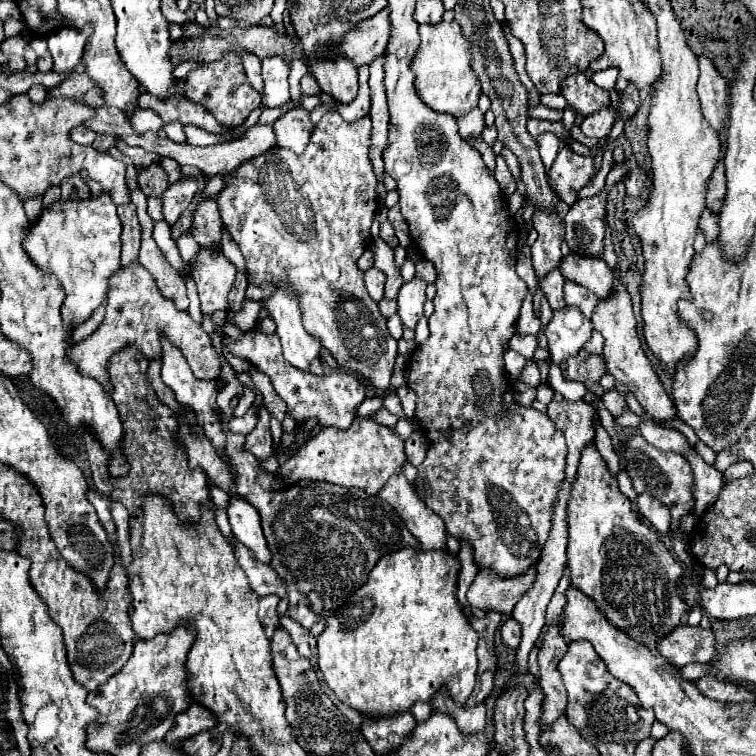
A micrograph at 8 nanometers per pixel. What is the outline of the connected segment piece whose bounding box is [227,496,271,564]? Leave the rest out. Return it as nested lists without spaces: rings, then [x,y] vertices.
[[[231,496],[231,504],[227,508],[227,514],[229,514],[229,524],[233,528],[235,538],[253,552],[255,560],[269,564],[271,552],[269,552],[267,540],[263,536],[259,512],[251,504],[247,504],[245,500],[239,500],[239,496]]]

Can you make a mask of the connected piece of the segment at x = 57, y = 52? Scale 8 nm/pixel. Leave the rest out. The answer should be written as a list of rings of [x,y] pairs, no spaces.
[[[57,28],[49,34],[49,52],[53,56],[53,72],[59,76],[67,76],[81,62],[83,44],[87,40],[87,32],[77,32],[73,28]]]

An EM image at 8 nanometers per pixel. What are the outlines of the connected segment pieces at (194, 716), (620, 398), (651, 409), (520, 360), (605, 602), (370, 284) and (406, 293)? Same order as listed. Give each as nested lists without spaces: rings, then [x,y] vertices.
[[[191,702],[185,712],[177,714],[173,728],[165,734],[163,740],[167,744],[177,744],[185,738],[195,736],[197,732],[211,730],[213,726],[215,726],[215,720],[211,720],[211,714],[207,714],[207,710],[203,710],[203,706]]]
[[[617,388],[607,390],[607,392],[601,396],[601,402],[603,402],[603,406],[613,414],[613,418],[619,418],[625,410],[629,410],[627,398],[625,398]]]
[[[617,280],[615,284],[615,292],[597,304],[593,316],[591,316],[593,328],[597,332],[601,332],[601,336],[605,338],[605,346],[603,346],[603,356],[607,362],[607,372],[621,384],[627,386],[627,390],[637,398],[637,402],[643,406],[643,410],[659,420],[659,422],[667,422],[667,420],[677,420],[677,408],[673,404],[673,400],[667,396],[651,360],[647,358],[639,334],[637,334],[637,320],[633,316],[633,308],[631,308],[631,298],[625,290],[625,286]]]
[[[509,348],[507,354],[505,354],[505,370],[517,380],[519,374],[521,374],[521,370],[523,370],[523,366],[525,366],[525,358],[519,352],[515,352],[515,350]]]
[[[593,442],[581,454],[577,480],[571,488],[571,500],[567,508],[569,508],[567,560],[571,570],[571,586],[579,588],[585,596],[589,596],[611,624],[627,632],[627,636],[645,644],[653,654],[659,654],[657,650],[659,640],[669,636],[673,628],[683,624],[689,614],[685,598],[677,592],[683,568],[659,540],[657,532],[651,526],[643,524],[639,516],[631,510],[631,502],[619,492],[617,478],[609,474],[607,464],[597,452]]]
[[[369,268],[365,270],[365,286],[367,286],[367,292],[371,294],[373,300],[381,300],[383,298],[383,286],[385,286],[385,274],[379,270],[379,268]]]
[[[413,278],[411,282],[403,284],[397,294],[397,314],[401,316],[403,326],[411,330],[417,326],[417,320],[423,316],[425,288],[427,282],[423,282],[421,278]]]

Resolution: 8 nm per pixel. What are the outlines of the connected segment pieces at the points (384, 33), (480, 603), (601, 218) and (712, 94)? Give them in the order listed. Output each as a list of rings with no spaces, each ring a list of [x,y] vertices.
[[[385,8],[371,20],[363,20],[363,24],[355,28],[355,32],[347,32],[347,36],[343,36],[339,46],[319,46],[317,50],[331,58],[339,54],[351,56],[351,60],[355,60],[357,66],[371,64],[373,58],[385,50],[391,32],[393,26],[389,22],[389,8]]]
[[[533,568],[515,578],[497,578],[489,572],[479,572],[467,590],[467,602],[471,608],[495,610],[509,616],[523,592],[531,588],[531,580],[535,580],[533,576]]]
[[[607,178],[605,188],[591,196],[579,198],[563,218],[565,244],[571,252],[579,256],[601,258],[603,238],[605,238],[605,216],[607,216],[607,196],[615,182]]]
[[[699,56],[699,82],[697,82],[697,92],[699,92],[699,102],[701,102],[701,112],[709,126],[719,132],[725,124],[725,118],[729,114],[727,108],[727,82],[725,78],[715,70],[713,62],[707,56]]]

